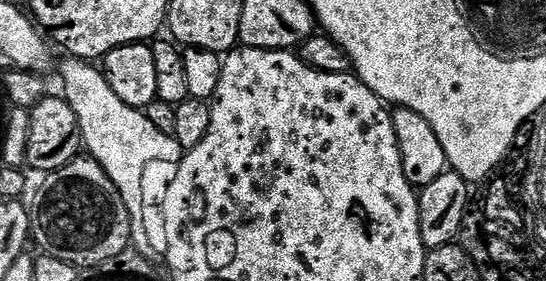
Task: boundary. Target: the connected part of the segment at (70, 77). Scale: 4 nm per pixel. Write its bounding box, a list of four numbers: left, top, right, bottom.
[60,56,185,259]

